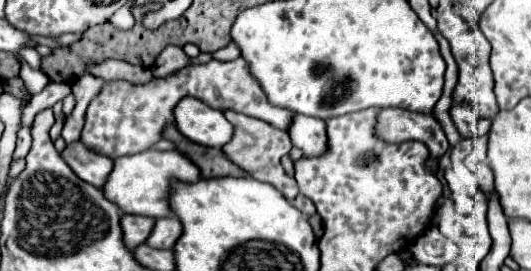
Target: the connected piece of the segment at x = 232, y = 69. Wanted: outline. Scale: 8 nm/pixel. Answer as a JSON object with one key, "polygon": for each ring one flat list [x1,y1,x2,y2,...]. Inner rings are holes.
{"polygon":[[243,57,227,63,213,59,205,65,183,67,177,73,171,73,163,79,153,79,145,85,131,85,127,81,105,83,101,93,91,101,87,109,81,141,89,149,103,153,111,159,145,151,161,139,165,123,173,121,171,109,187,95,207,101,207,105,219,111,233,109,243,115,263,119,283,131,287,131,287,125,291,125,291,117,295,115,289,109,279,109,267,101,267,95,263,93,259,81,255,81,255,77,247,73,247,63,243,61]]}

